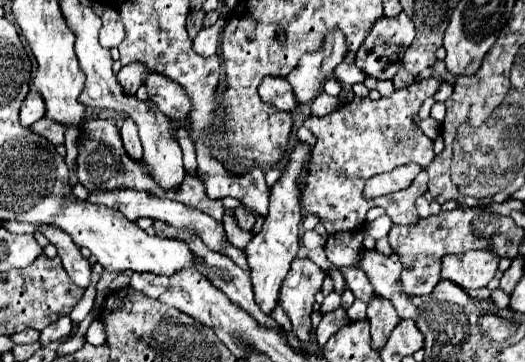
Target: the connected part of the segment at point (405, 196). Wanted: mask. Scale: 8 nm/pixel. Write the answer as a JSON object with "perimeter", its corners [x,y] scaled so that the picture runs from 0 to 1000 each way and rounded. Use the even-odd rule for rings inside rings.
{"perimeter":[[[823,210],[804,215],[777,243],[750,249],[750,260],[739,271],[724,271],[716,282],[705,271],[674,271],[625,320],[587,320],[579,331],[579,348],[602,376],[602,403],[594,414],[587,514],[575,530],[575,569],[583,586],[602,591],[613,608],[625,646],[682,641],[693,624],[697,586],[709,569],[728,569],[750,619],[770,624],[796,613],[800,597],[792,586],[789,552],[811,530],[811,481],[792,486],[781,519],[731,547],[697,552],[690,525],[693,503],[724,475],[743,475],[773,448],[792,448],[800,459],[815,459],[823,448],[823,387],[808,376],[808,365],[785,337],[785,320],[800,304],[808,271],[827,265],[834,238],[838,221]]]}

